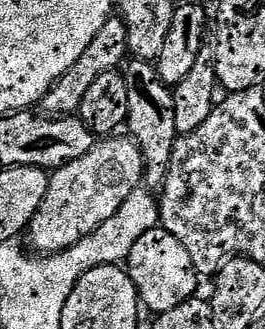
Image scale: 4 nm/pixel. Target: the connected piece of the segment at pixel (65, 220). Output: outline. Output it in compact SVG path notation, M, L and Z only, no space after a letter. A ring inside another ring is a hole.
M131 137L120 138L101 138L86 157L51 172L46 197L26 232L33 252L49 256L70 249L82 237L94 233L98 225L110 221L122 209L122 201L144 183L144 158L138 145Z

